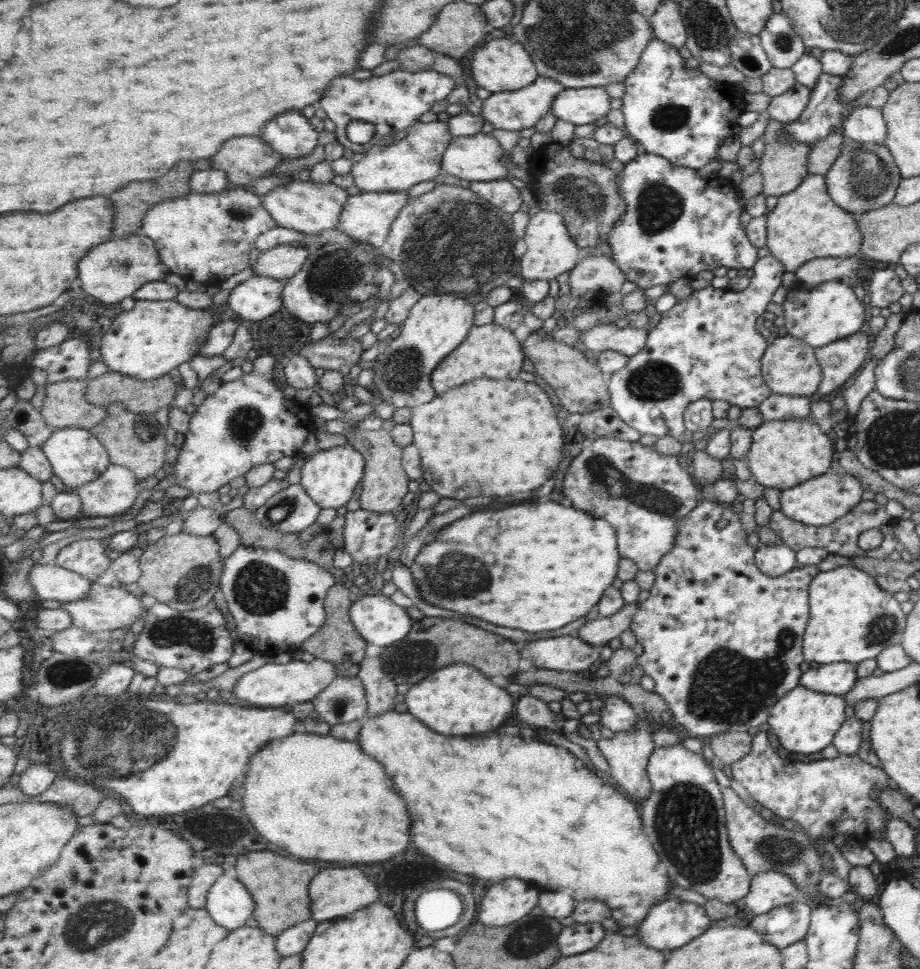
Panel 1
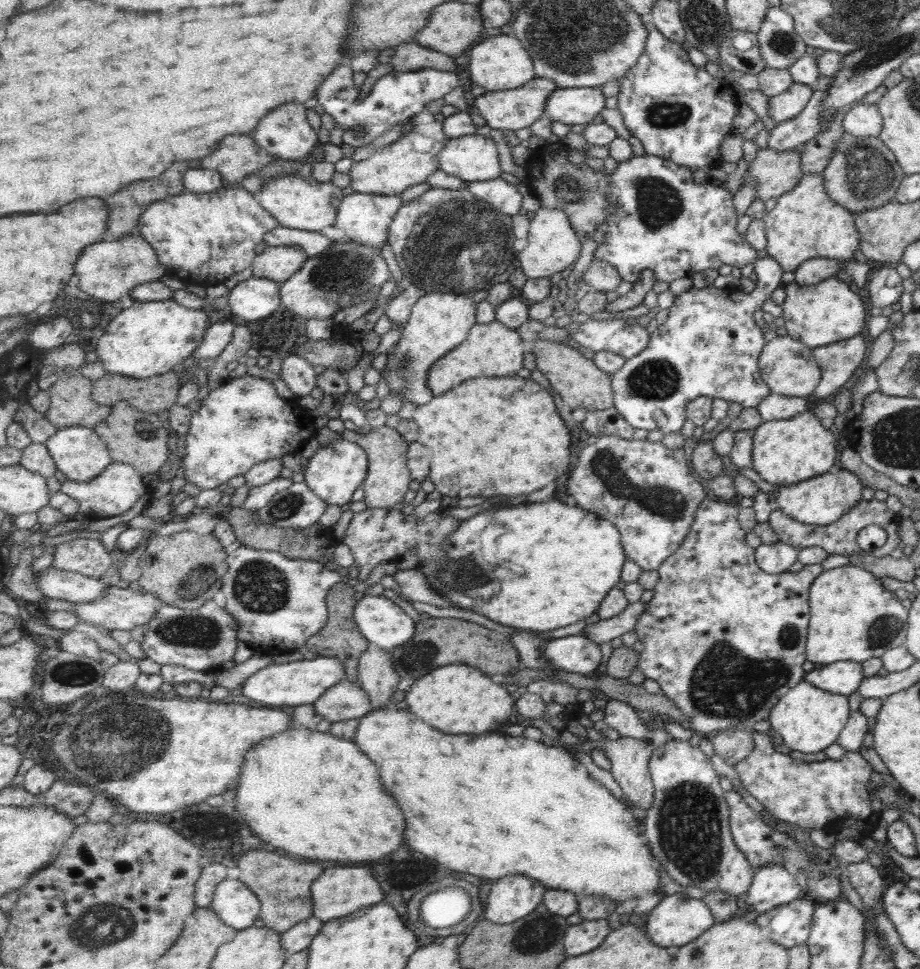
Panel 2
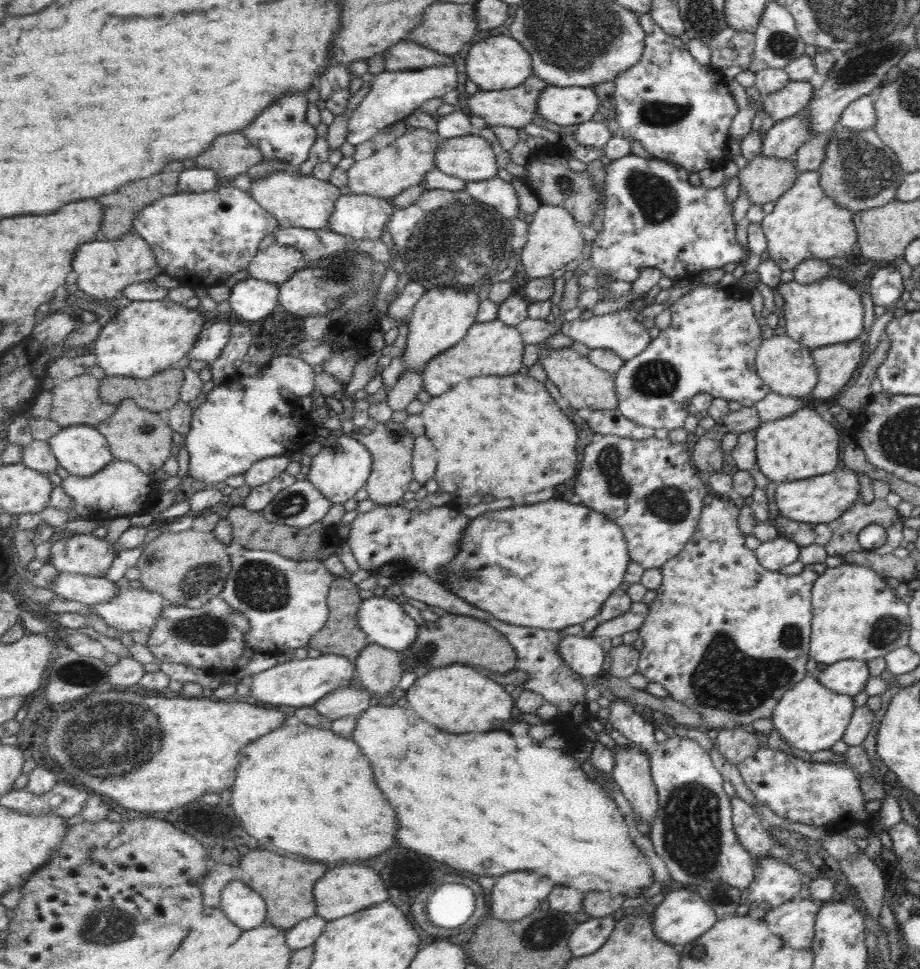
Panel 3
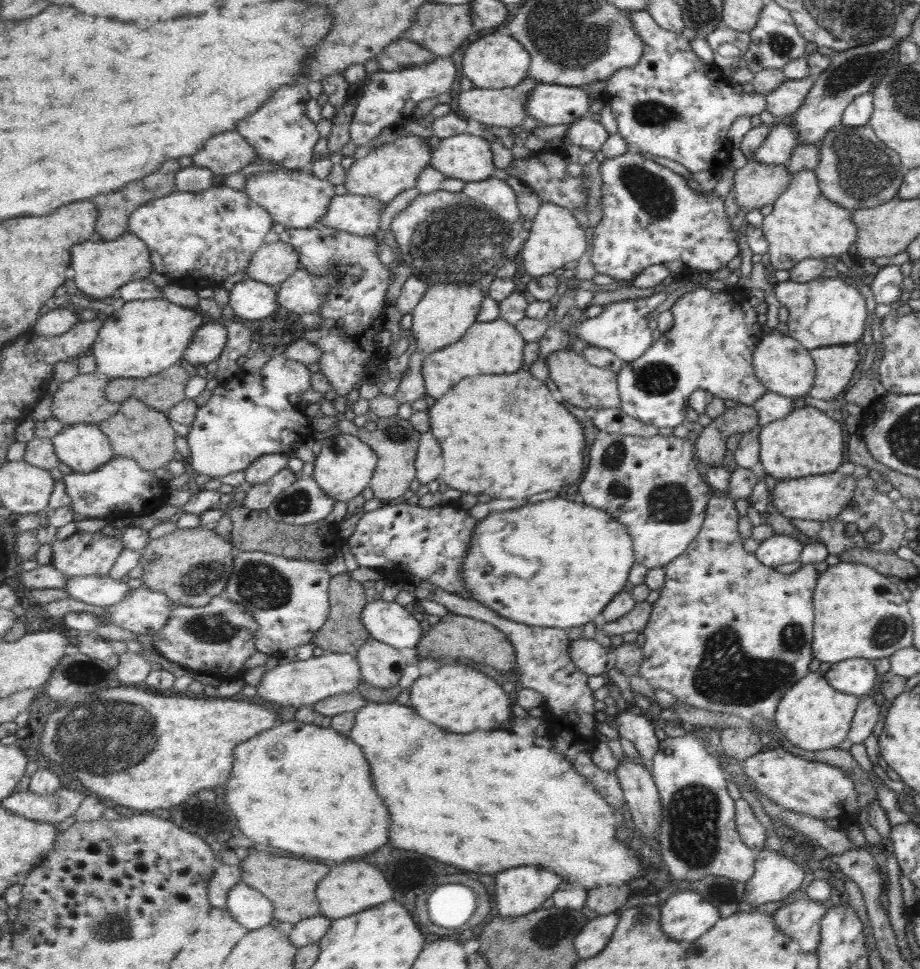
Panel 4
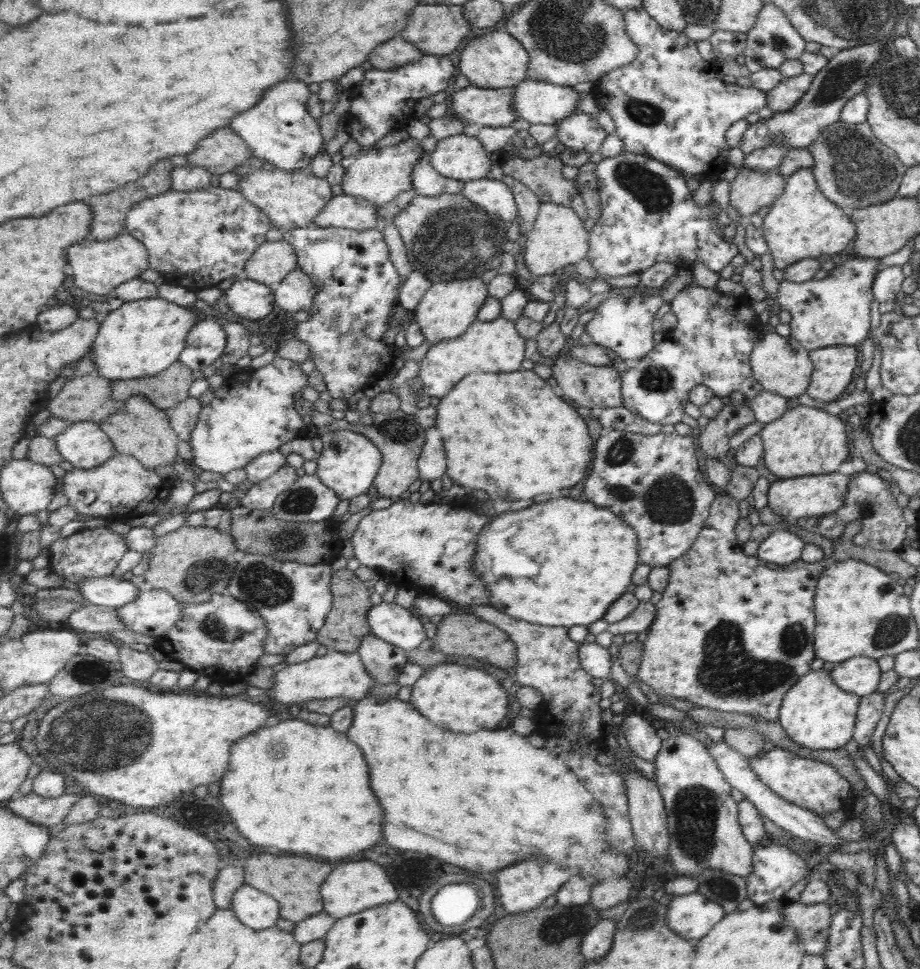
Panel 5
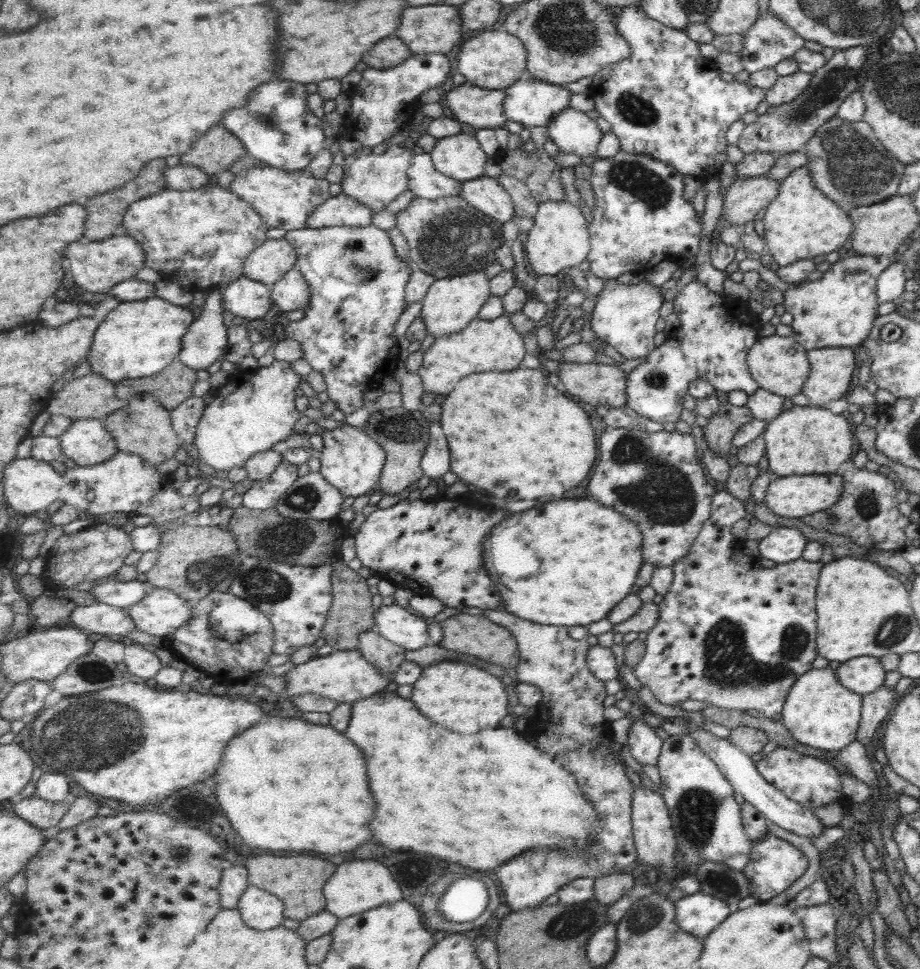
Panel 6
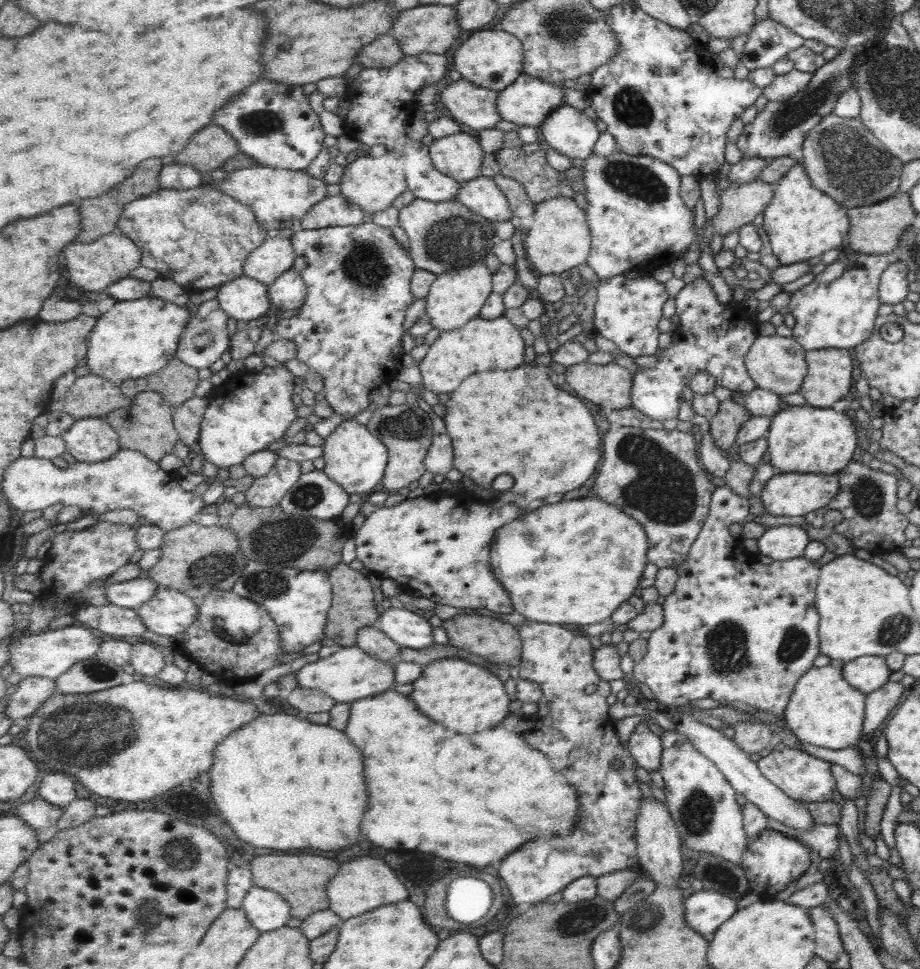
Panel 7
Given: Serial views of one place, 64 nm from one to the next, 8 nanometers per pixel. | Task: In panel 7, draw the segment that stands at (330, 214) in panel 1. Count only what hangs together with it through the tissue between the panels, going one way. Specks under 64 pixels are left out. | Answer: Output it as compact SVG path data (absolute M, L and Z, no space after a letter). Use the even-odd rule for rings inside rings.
M262 164L256 167L243 168L230 172L224 182L216 182L216 189L236 197L256 214L257 220L268 231L273 229L303 229L304 219L316 205L330 197L328 183L312 176L307 171L267 167Z

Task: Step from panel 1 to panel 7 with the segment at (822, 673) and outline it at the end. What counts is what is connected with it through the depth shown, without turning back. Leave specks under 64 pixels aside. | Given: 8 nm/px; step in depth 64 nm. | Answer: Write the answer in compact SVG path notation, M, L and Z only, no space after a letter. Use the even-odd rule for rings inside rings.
M859 656L851 661L845 661L841 667L842 677L856 691L868 695L875 692L890 681L892 671L881 656Z

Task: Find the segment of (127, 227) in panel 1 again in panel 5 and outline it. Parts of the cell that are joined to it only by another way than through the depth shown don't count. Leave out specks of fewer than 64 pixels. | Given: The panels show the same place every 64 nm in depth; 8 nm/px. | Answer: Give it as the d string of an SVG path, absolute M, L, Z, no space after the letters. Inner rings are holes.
M162 160L156 168L152 168L152 172L148 176L139 178L136 182L128 183L124 190L112 192L112 194L104 194L104 196L96 196L92 198L92 208L96 210L96 218L94 220L92 234L99 241L114 240L121 234L128 232L127 221L130 211L136 204L147 200L148 198L164 195L171 192L173 188L173 172L176 166L172 164L172 160Z

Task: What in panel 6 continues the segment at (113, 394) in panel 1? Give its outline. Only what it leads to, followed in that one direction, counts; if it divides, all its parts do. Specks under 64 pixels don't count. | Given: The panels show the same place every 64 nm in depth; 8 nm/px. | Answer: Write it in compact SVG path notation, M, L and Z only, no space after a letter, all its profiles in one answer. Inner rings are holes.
M178 358L159 375L121 381L117 395L122 399L131 399L140 393L155 394L162 404L175 409L195 396L198 382L197 370Z

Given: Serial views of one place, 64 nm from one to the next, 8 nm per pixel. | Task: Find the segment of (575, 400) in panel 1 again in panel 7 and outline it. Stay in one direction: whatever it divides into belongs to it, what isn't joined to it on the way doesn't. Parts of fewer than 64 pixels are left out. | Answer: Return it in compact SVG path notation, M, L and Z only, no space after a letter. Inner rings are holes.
M612 362L608 364L580 363L567 367L564 379L580 397L612 409L630 408L634 404L635 376L632 370Z

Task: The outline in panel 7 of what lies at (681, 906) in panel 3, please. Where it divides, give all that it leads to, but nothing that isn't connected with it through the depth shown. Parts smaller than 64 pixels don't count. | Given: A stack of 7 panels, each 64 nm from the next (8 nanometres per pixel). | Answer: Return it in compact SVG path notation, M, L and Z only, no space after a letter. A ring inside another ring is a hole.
M701 890L687 898L687 921L708 939L726 923L738 909L736 900L722 892Z

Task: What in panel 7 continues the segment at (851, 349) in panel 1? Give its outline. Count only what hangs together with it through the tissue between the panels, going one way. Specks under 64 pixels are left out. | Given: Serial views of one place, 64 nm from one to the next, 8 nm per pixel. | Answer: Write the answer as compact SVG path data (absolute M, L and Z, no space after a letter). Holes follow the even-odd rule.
M827 348L805 351L805 361L808 370L798 393L804 396L806 404L816 408L832 408L835 402L848 396L854 370L854 362L848 349Z

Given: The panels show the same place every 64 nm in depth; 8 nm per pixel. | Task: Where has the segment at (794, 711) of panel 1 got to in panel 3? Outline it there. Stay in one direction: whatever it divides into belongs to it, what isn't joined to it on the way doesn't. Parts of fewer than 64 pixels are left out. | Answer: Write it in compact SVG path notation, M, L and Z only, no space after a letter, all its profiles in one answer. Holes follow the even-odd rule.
M808 674L784 694L774 708L771 719L773 728L778 730L784 742L808 754L829 750L836 742L842 740L855 708L852 697L832 692L820 685L816 676Z

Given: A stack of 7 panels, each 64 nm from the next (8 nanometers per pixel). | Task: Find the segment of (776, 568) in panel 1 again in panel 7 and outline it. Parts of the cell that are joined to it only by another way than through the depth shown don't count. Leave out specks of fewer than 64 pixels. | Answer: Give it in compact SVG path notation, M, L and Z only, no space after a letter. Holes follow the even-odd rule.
M781 525L766 528L756 542L760 555L772 560L790 560L802 557L810 540L802 527Z

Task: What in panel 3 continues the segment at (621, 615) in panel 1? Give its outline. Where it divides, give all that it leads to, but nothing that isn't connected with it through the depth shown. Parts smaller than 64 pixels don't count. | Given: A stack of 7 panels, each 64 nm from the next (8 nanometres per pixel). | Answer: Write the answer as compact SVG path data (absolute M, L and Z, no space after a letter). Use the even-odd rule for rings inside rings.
M635 602L626 614L599 624L592 636L601 641L610 640L616 636L623 637L627 632L640 630L649 614L650 605L648 603Z

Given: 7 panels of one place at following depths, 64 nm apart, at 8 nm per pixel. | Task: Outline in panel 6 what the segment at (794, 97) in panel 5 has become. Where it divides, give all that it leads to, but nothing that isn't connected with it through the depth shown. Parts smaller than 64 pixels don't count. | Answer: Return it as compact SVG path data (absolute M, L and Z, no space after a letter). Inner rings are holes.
M800 71L788 76L779 76L772 88L765 91L765 99L769 106L793 101L809 87L812 77L813 75Z

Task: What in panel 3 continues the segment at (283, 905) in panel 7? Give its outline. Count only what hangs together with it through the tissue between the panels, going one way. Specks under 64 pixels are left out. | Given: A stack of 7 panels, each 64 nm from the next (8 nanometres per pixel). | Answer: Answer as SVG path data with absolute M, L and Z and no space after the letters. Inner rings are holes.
M240 880L232 881L224 890L220 907L240 928L250 930L261 927L264 920L269 919L268 901L263 893Z

